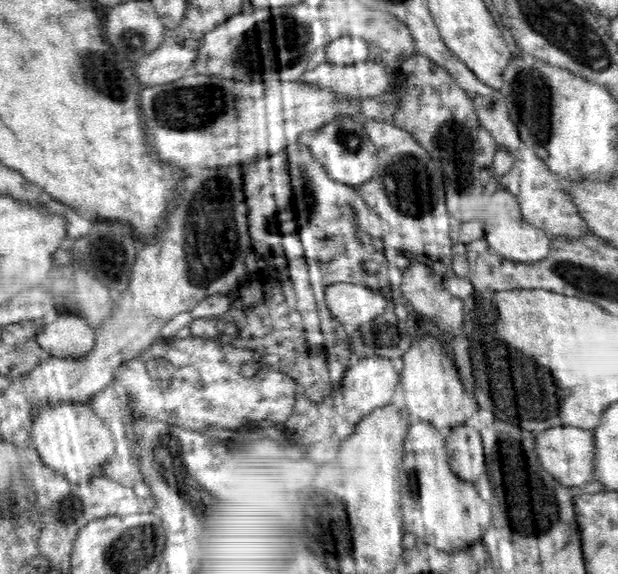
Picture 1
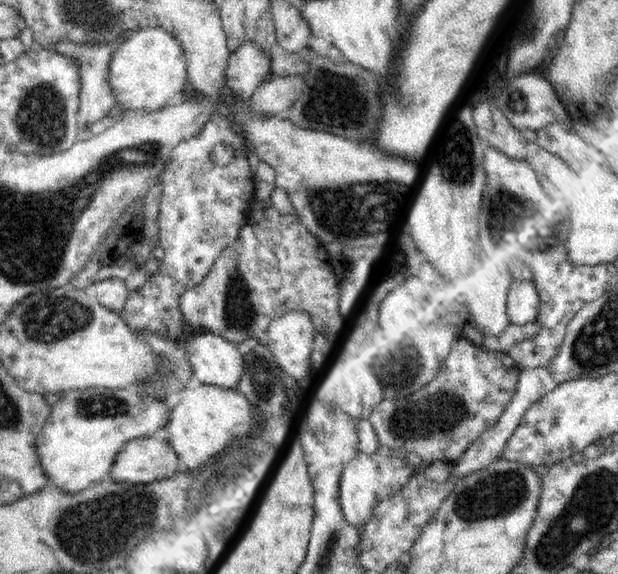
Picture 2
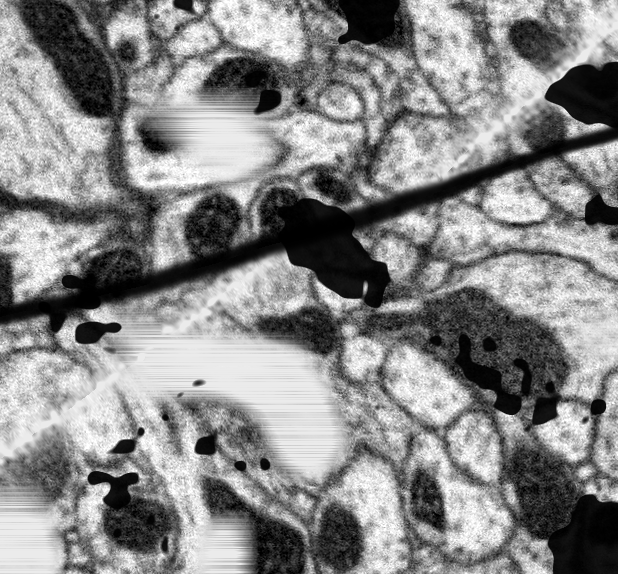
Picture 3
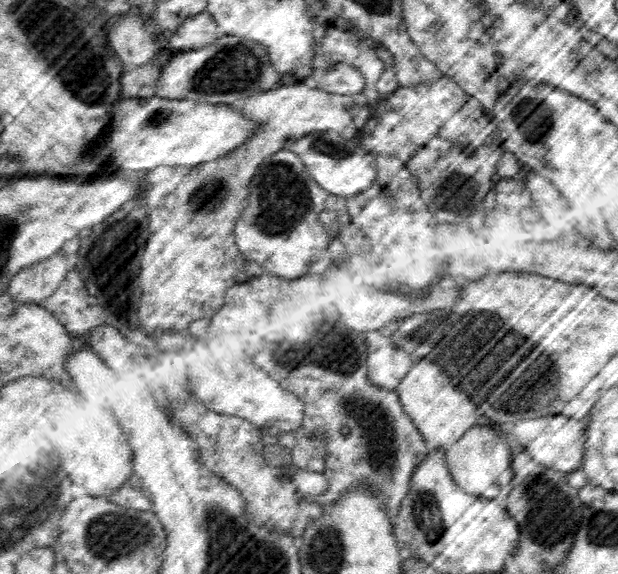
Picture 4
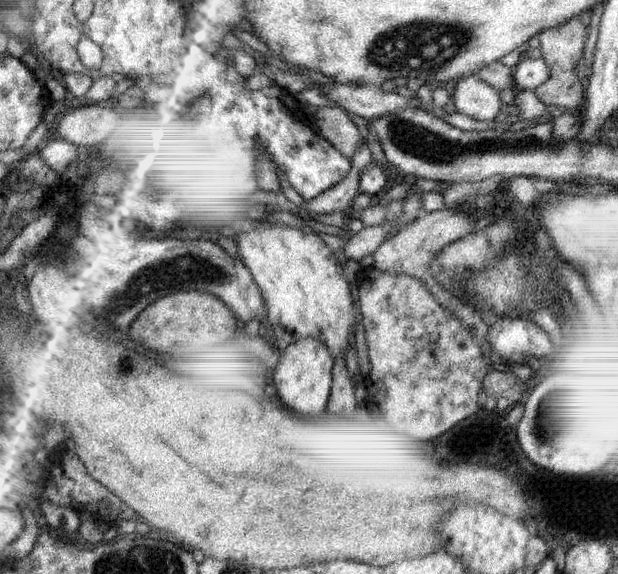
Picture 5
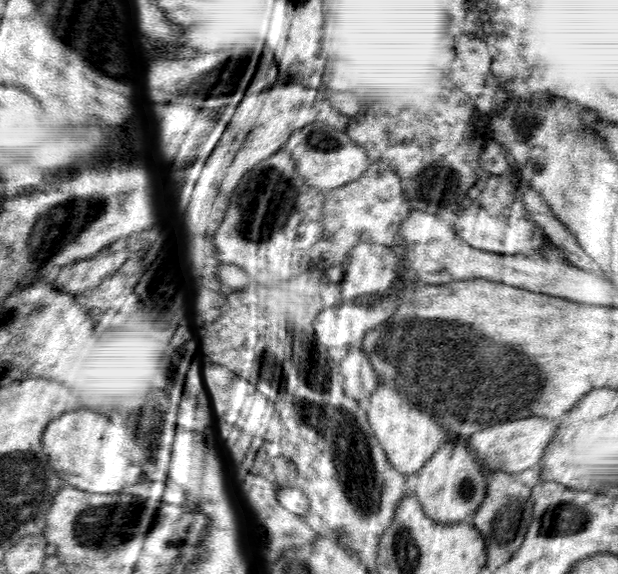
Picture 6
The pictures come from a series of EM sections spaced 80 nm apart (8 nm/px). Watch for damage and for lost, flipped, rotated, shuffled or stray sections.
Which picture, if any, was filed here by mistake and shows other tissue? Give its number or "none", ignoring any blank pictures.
5

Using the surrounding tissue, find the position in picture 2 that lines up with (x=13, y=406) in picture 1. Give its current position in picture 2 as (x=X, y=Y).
(x=187, y=6)

